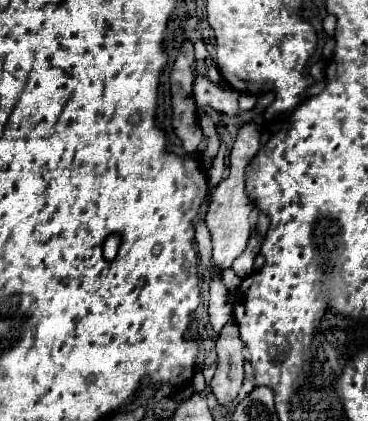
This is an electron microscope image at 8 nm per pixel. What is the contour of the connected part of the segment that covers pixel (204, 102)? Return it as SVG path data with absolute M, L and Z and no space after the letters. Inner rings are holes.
M196 77L194 99L200 109L214 109L230 117L242 117L242 111L238 109L238 91L232 87L220 87L208 77Z

